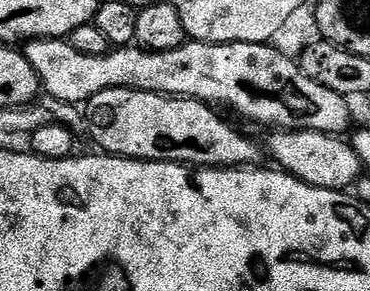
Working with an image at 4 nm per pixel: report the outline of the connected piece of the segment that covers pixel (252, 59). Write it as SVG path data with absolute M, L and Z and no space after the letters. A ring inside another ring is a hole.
M35 39L25 42L24 52L36 71L41 88L71 107L90 102L100 91L139 89L165 93L168 97L188 97L191 101L219 101L252 121L274 125L270 127L275 130L311 129L345 134L345 129L351 128L351 102L308 79L295 58L293 61L274 47L270 43L213 45L211 41L190 39L172 51L159 53L141 47L114 47L109 53L84 55L84 51L76 51L66 39Z

